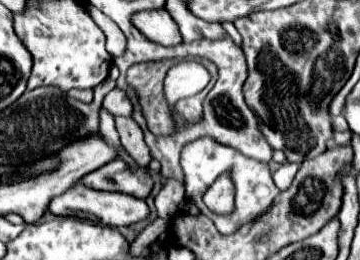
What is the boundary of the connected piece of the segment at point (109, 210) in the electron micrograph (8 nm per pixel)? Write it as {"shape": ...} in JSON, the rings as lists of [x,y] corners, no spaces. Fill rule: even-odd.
{"shape":[[[77,183],[73,189],[69,189],[67,193],[63,193],[61,197],[55,197],[49,205],[49,211],[53,215],[73,215],[73,211],[77,213],[75,217],[85,217],[89,215],[91,221],[99,221],[111,227],[119,227],[119,225],[131,225],[137,223],[141,219],[145,219],[149,215],[149,207],[143,199],[137,199],[133,195],[125,195],[125,193],[103,193],[103,191],[91,191],[91,187],[85,187],[81,183]]]}

